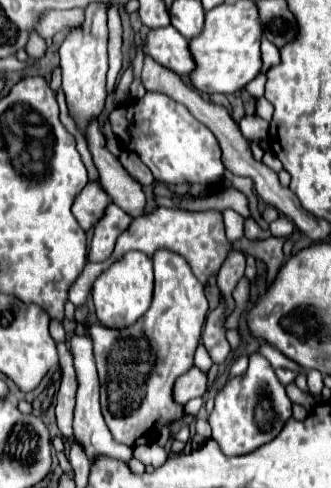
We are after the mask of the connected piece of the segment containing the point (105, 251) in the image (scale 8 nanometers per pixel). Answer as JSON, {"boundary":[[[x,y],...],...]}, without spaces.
{"boundary":[[[110,204],[102,222],[94,228],[94,238],[90,242],[88,260],[104,262],[106,258],[110,258],[116,238],[128,228],[130,222],[132,222],[132,218],[124,210],[120,210],[116,204]]]}

